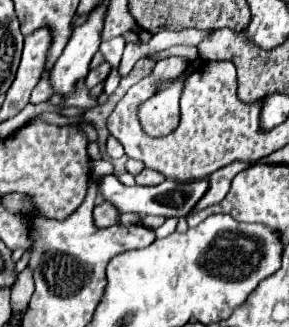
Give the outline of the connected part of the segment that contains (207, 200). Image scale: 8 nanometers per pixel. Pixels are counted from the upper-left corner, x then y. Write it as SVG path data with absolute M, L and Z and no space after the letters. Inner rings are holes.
M236 161L236 163L232 163L232 165L226 165L224 169L218 169L216 173L212 173L210 177L208 177L208 191L204 193L204 197L194 205L194 209L192 211L202 211L202 209L206 209L208 205L216 205L216 203L220 203L224 197L226 197L226 193L228 193L228 185L230 185L230 181L232 181L232 177L236 175L236 173L240 173L242 169L248 169L250 167L250 163L240 163L240 161Z

